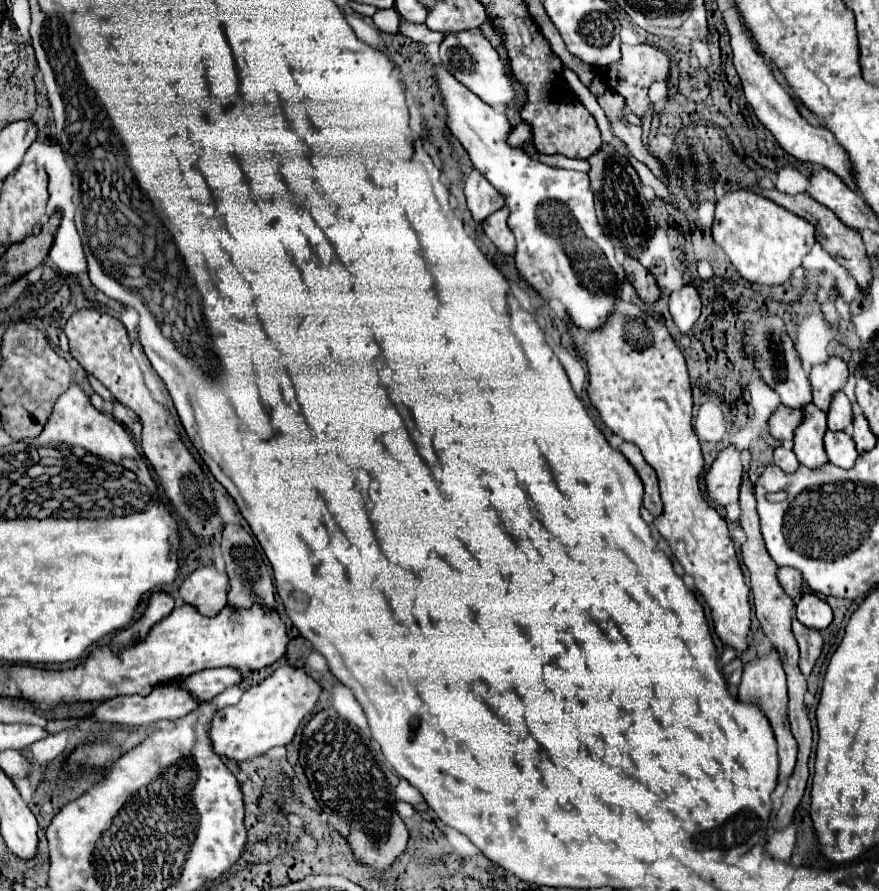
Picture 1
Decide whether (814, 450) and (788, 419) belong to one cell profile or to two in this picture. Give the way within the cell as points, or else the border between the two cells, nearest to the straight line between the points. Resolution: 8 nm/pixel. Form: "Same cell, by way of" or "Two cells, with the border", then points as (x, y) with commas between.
Two cells, with the border (793, 440), (795, 436), (795, 431), (800, 427), (800, 424), (803, 424), (805, 418), (805, 414), (802, 410)

